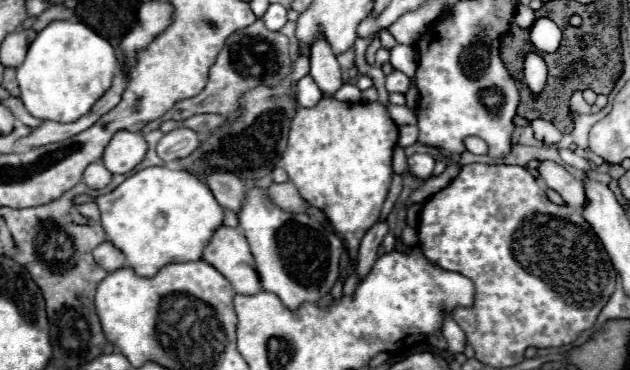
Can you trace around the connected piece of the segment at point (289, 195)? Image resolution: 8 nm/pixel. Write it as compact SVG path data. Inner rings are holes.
M292 182L272 184L268 188L268 196L272 198L274 204L278 204L286 212L306 212L308 210L308 204L298 194L298 190L296 190L296 186Z

